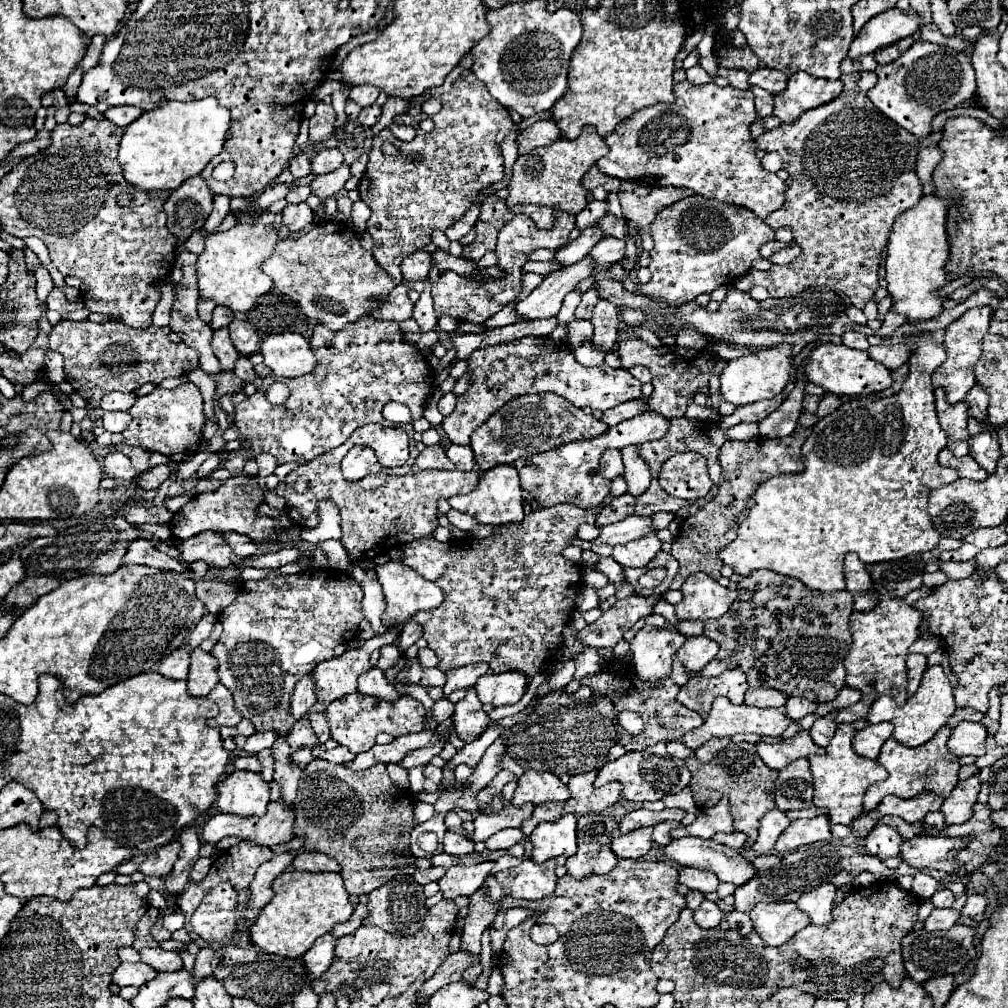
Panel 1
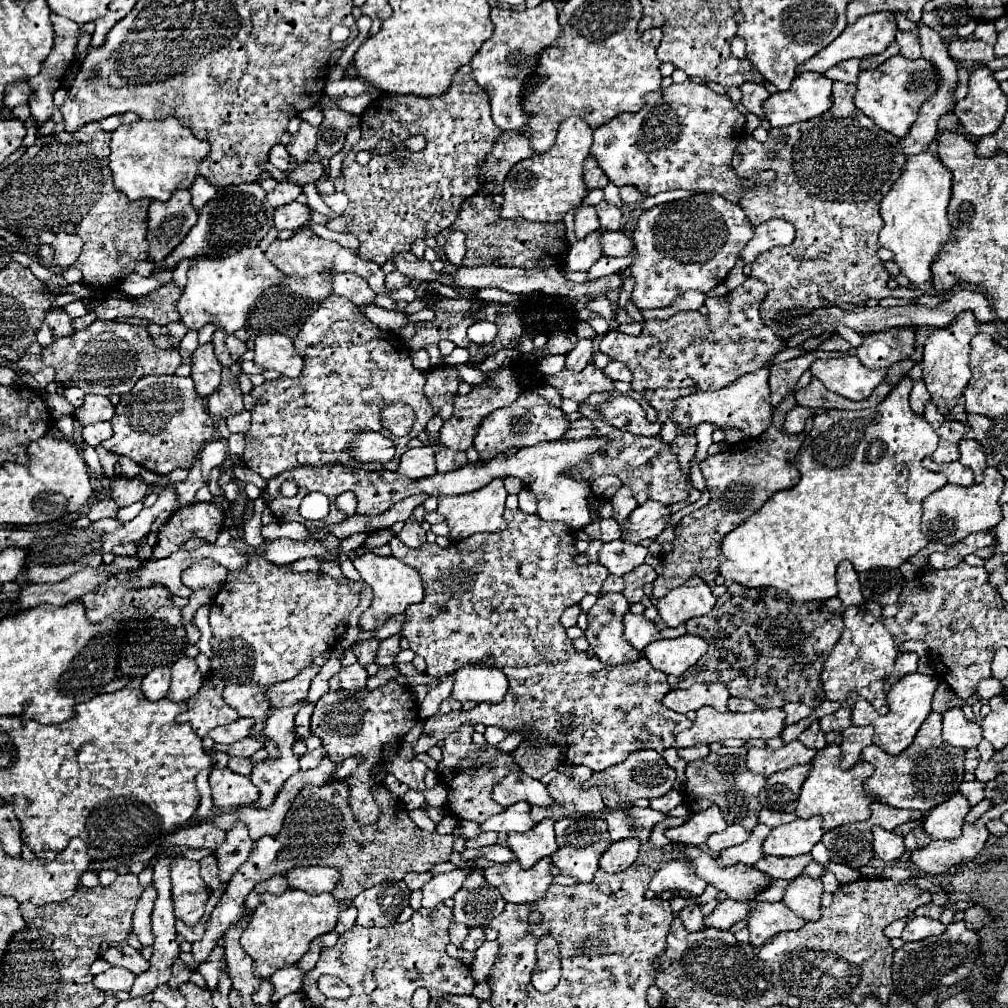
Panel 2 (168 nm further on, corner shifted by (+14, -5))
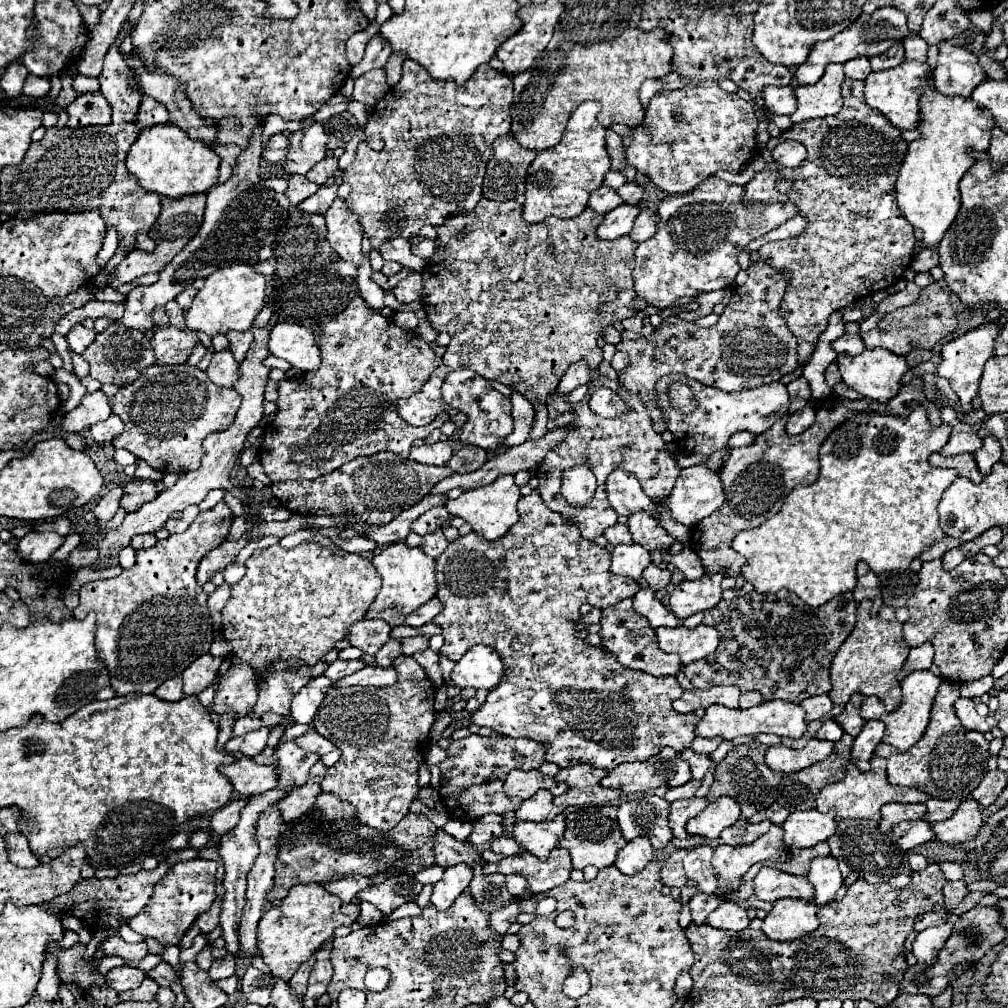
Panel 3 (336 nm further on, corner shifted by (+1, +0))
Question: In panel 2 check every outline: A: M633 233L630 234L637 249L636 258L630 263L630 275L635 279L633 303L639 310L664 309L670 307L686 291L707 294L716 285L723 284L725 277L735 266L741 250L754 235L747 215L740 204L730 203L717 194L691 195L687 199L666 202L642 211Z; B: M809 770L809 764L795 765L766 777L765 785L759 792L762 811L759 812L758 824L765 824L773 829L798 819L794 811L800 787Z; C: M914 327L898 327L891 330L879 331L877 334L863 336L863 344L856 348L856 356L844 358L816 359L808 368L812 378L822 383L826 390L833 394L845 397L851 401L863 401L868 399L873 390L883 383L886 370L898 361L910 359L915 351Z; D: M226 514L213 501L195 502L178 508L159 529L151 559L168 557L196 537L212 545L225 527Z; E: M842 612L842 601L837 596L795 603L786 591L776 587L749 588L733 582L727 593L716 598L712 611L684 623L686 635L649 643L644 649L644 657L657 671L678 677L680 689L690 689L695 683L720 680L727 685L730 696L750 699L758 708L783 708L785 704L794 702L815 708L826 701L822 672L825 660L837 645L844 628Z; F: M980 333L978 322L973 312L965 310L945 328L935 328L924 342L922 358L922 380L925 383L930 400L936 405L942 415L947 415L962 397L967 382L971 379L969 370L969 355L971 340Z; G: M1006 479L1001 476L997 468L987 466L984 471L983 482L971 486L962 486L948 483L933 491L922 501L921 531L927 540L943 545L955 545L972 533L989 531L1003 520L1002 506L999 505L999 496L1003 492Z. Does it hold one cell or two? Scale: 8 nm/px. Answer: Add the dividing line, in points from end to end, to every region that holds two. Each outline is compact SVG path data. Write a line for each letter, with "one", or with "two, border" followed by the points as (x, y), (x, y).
A: one
B: two, border (762, 808), (778, 810), (793, 812)
C: two, border (856, 356), (866, 366), (886, 369)
D: one
E: two, border (686, 634), (700, 636), (707, 644), (707, 648), (700, 658), (678, 678)
F: one
G: one

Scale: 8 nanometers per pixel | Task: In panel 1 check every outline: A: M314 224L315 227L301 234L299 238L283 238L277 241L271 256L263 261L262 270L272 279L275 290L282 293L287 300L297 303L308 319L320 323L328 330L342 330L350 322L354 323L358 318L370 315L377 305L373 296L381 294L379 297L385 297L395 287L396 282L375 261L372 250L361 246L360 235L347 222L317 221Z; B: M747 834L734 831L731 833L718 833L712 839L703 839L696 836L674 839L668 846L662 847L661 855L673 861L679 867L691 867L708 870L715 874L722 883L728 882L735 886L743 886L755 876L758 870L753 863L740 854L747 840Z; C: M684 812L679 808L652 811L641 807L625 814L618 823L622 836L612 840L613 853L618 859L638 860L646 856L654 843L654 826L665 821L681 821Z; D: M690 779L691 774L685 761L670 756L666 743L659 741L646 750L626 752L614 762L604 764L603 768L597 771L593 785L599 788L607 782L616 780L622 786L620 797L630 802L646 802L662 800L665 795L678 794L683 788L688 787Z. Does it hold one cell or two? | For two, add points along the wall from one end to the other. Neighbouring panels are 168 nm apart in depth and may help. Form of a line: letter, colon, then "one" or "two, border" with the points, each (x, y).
A: one
B: two, border (712, 839), (726, 845), (739, 851)
C: two, border (653, 827), (636, 827), (622, 834)
D: one

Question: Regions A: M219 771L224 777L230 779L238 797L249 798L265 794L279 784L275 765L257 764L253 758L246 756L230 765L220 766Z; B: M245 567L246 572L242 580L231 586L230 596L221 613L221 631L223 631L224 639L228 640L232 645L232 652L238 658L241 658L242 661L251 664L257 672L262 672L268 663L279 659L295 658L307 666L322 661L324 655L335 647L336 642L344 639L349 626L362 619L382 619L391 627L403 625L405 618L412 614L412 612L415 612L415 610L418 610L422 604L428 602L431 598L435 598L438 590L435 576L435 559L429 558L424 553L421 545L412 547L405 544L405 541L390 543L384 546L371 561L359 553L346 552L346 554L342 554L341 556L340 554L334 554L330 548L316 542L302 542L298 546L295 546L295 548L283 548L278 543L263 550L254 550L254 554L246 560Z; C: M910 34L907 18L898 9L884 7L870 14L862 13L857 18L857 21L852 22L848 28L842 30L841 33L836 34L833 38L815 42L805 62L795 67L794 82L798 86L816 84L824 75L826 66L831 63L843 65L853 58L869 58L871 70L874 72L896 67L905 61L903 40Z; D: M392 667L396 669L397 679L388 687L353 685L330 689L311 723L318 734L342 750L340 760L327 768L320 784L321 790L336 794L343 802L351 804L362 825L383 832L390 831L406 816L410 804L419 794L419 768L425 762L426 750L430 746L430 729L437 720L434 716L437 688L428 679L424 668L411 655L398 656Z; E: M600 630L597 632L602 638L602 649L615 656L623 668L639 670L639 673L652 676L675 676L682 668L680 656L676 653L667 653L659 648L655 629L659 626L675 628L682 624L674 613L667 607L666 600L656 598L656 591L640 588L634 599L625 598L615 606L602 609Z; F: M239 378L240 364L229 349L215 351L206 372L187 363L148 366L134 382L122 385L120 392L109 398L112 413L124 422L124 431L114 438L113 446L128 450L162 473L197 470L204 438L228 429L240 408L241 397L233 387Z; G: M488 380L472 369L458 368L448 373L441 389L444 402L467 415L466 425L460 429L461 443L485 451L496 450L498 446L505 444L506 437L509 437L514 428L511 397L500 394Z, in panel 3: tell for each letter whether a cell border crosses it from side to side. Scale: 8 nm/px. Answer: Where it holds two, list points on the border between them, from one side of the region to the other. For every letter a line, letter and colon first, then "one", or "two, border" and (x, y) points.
A: one
B: two, border (371, 560), (371, 565), (380, 578), (380, 585), (375, 597), (369, 604), (365, 618)
C: two, border (902, 41), (897, 41), (882, 53), (872, 55), (869, 59)
D: one
E: two, border (633, 599), (632, 607), (655, 628)
F: two, border (206, 372), (207, 377), (218, 386), (232, 387)
G: one

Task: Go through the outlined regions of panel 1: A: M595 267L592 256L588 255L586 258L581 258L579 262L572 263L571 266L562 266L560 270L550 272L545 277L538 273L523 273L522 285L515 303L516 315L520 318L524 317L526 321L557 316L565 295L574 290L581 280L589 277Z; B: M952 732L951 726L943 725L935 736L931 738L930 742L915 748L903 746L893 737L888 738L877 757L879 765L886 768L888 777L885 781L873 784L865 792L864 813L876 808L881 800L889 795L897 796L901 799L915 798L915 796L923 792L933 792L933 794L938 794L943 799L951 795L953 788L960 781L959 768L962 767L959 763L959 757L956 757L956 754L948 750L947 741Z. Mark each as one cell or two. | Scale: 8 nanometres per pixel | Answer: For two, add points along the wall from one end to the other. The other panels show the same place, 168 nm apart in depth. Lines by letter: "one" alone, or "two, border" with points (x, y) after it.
A: two, border (543, 277), (525, 297), (516, 301)
B: one

